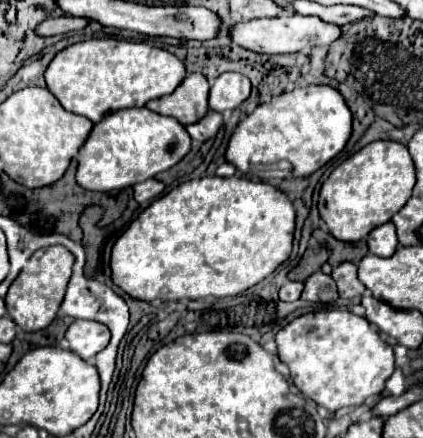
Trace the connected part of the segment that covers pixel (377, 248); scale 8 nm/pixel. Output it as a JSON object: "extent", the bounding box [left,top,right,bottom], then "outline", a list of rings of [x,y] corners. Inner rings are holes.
{"extent":[368,223,398,257],"outline":[[[384,223],[382,227],[376,227],[368,235],[368,247],[370,253],[384,257],[384,255],[394,255],[394,249],[398,249],[398,237],[396,237],[396,227],[394,223]]]}

